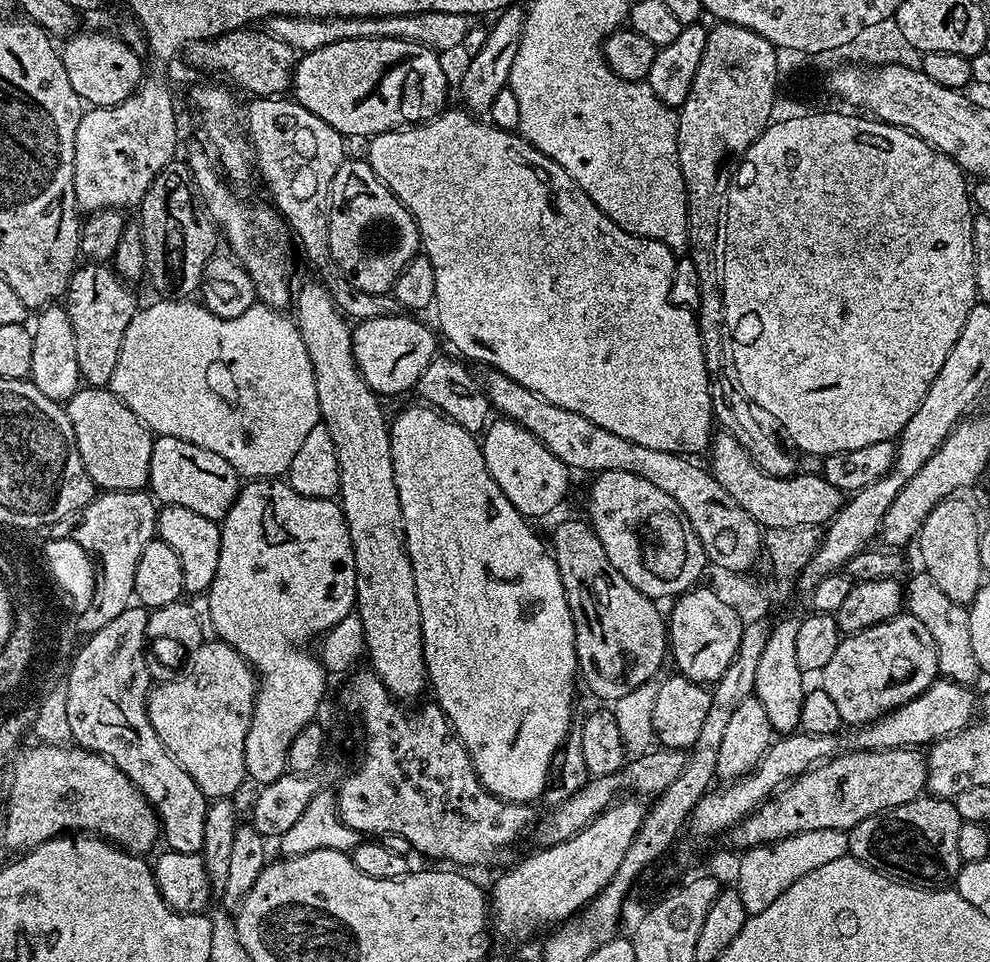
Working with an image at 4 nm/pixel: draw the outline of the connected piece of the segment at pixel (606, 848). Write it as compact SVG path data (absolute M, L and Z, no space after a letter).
M621 798L566 842L540 848L533 856L518 861L509 872L502 873L492 892L490 888L495 931L497 928L516 940L524 940L547 924L556 926L577 915L614 878L642 826L645 811L639 799Z

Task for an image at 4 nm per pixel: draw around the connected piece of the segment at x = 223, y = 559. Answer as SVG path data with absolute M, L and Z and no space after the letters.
M252 478L241 487L236 495L236 501L230 506L230 510L224 515L220 524L222 534L222 554L218 554L218 574L214 574L214 582L208 587L206 593L210 606L210 618L212 619L213 633L219 639L227 642L247 664L251 664L255 675L258 677L256 684L256 701L252 707L252 721L250 730L246 734L246 770L251 779L257 780L257 785L263 786L274 782L278 777L285 775L288 767L288 751L290 744L300 730L313 723L317 719L316 711L320 708L320 699L324 696L324 676L326 669L315 655L312 656L304 647L317 638L323 637L342 618L353 615L356 607L356 567L354 566L354 554L350 542L350 530L346 526L344 509L335 499L323 500L322 498L310 498L293 490L283 479L280 478Z

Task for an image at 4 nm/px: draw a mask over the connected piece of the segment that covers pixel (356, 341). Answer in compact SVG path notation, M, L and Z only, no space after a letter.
M412 314L359 321L352 328L354 362L370 390L381 398L396 396L399 392L411 393L418 378L422 378L422 370L437 355L437 333L433 332Z

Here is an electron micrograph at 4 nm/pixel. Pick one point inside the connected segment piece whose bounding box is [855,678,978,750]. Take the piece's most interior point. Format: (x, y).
(945, 708)

